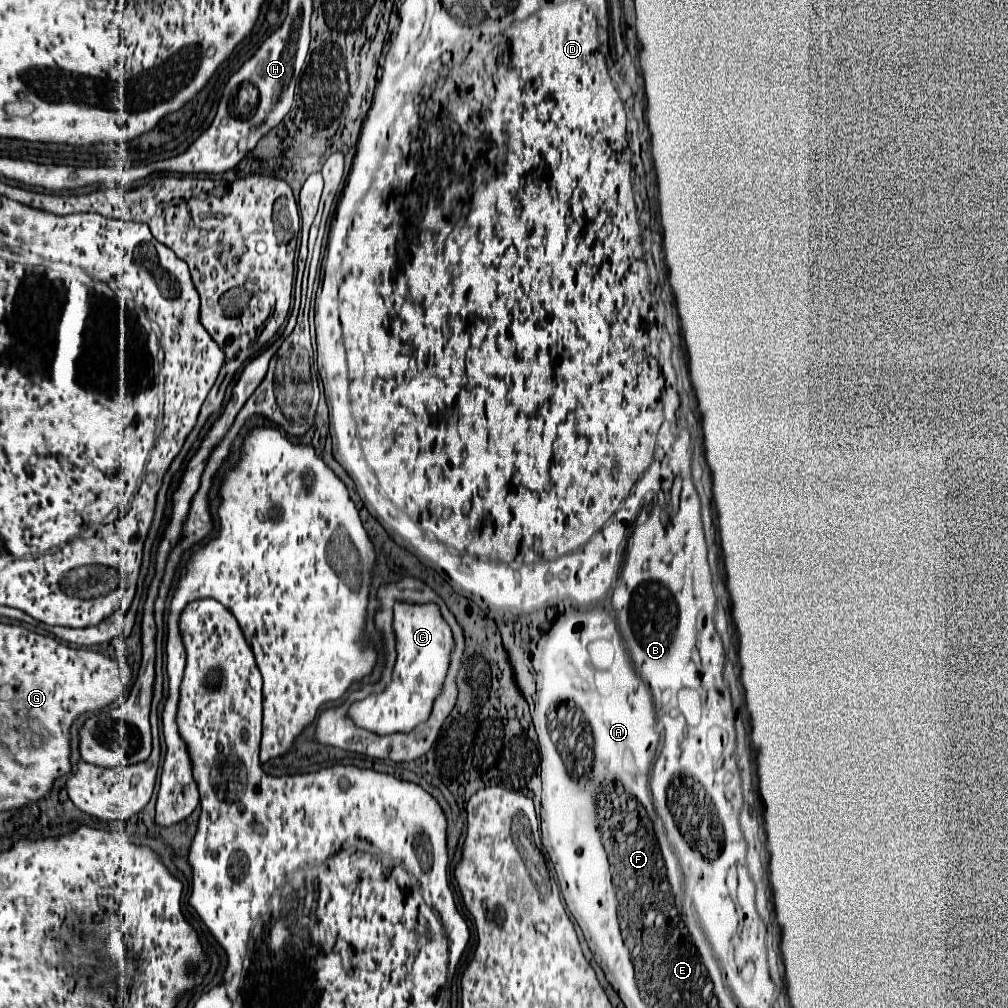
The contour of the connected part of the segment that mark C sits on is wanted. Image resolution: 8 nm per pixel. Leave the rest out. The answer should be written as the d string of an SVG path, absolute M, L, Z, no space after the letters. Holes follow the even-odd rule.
M396 603L394 631L396 631L396 649L398 649L398 659L392 675L394 683L386 687L386 693L370 695L364 701L358 701L350 707L350 717L360 727L378 735L388 735L398 731L408 733L414 729L414 725L426 721L430 715L430 707L440 693L450 663L452 633L446 621L442 619L442 615L438 613L436 605ZM386 695L388 695L388 703L386 703Z

